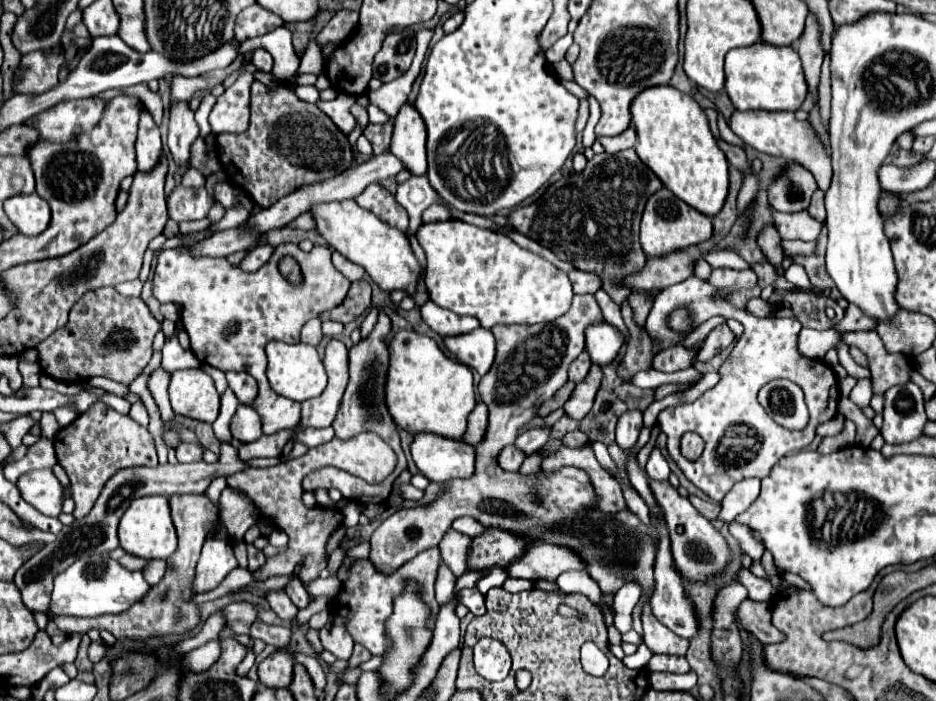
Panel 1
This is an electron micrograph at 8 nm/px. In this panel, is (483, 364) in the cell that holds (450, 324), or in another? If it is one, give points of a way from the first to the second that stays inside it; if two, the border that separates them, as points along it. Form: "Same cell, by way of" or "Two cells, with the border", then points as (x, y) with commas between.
Two cells, with the border (443, 338), (457, 337), (457, 335), (466, 335), (467, 333), (471, 333), (471, 331), (478, 329), (480, 326)

